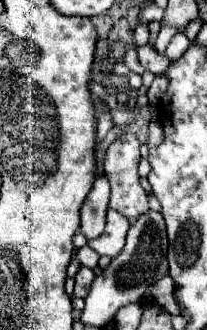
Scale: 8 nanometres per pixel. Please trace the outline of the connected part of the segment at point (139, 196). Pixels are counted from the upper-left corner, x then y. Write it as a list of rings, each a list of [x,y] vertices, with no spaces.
[[[124,134],[116,138],[106,150],[104,160],[106,178],[112,188],[108,208],[124,214],[130,222],[148,212],[146,192],[138,184],[138,160],[140,142],[134,134]]]

